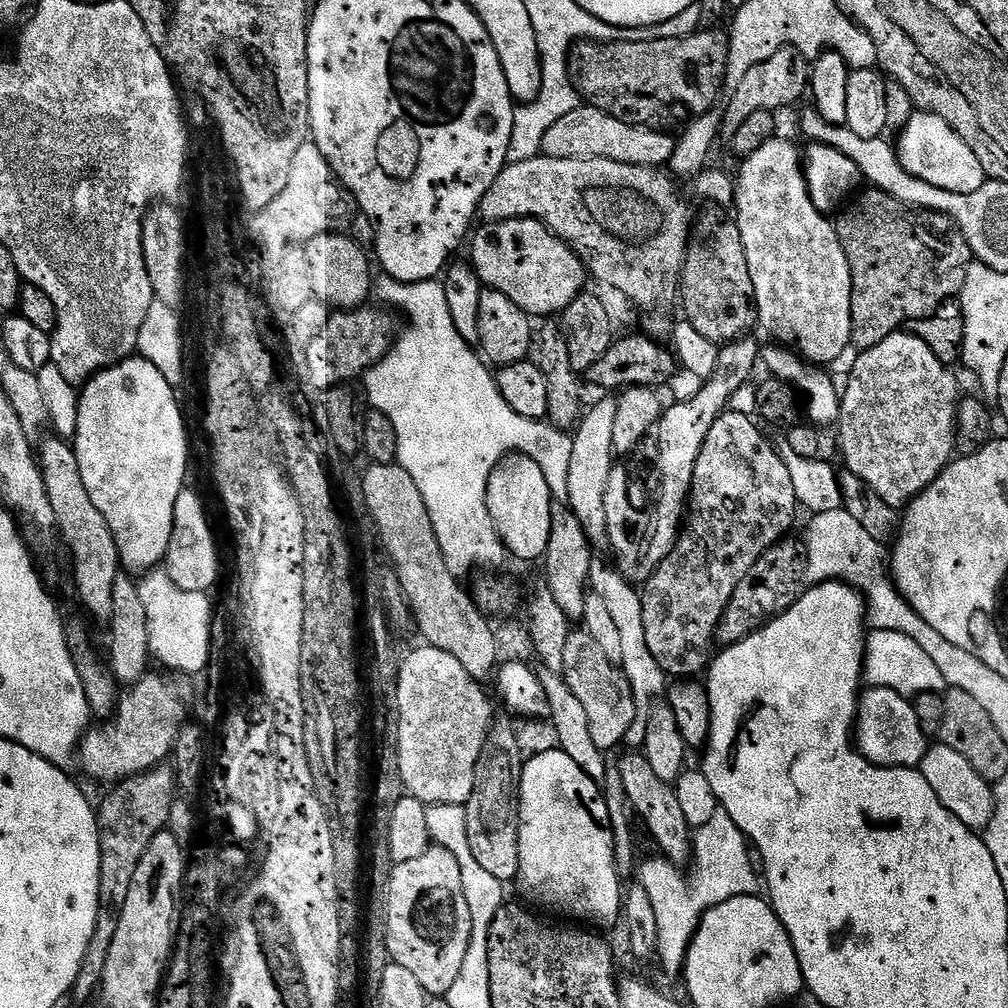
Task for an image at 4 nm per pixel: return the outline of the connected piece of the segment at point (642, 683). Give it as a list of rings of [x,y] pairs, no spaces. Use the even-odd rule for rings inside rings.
[[[594,556],[591,560],[589,570],[589,589],[592,594],[605,603],[609,610],[609,615],[613,616],[617,631],[621,635],[622,658],[620,659],[620,668],[624,676],[631,684],[631,690],[636,702],[636,716],[631,724],[631,730],[626,732],[624,744],[629,749],[636,750],[643,747],[647,731],[649,730],[649,718],[652,716],[654,701],[660,699],[668,690],[668,675],[662,670],[654,654],[650,653],[650,648],[646,643],[646,630],[643,625],[641,593],[625,579],[618,570],[615,570],[610,564]]]

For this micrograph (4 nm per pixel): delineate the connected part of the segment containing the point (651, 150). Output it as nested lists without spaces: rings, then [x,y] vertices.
[[[581,106],[570,110],[566,118],[550,126],[546,138],[542,140],[540,150],[543,155],[550,158],[578,158],[579,160],[610,158],[614,162],[660,168],[671,161],[677,141],[675,135],[667,136],[660,131],[664,130],[642,124],[627,124],[597,108]]]

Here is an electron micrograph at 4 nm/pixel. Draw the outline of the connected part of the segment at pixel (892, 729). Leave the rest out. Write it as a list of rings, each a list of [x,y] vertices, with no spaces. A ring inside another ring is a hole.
[[[869,687],[860,697],[856,714],[854,740],[858,750],[879,768],[916,768],[928,753],[930,741],[925,725],[920,723],[916,705],[909,697],[889,688]]]

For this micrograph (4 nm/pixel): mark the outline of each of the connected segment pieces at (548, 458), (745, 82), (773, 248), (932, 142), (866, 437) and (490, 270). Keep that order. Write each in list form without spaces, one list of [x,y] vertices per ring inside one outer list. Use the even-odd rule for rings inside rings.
[[[381,275],[375,281],[374,296],[375,299],[385,300],[380,302],[389,309],[397,313],[405,312],[408,315],[408,329],[397,335],[392,349],[362,377],[371,407],[394,422],[394,430],[398,434],[396,459],[406,474],[414,478],[414,486],[418,486],[422,493],[422,502],[426,502],[446,570],[458,578],[465,578],[475,568],[492,568],[506,560],[506,549],[488,509],[488,483],[494,466],[509,454],[529,456],[538,462],[538,466],[542,466],[542,474],[546,474],[546,482],[553,494],[567,493],[570,454],[574,454],[572,436],[550,422],[522,418],[522,414],[518,414],[508,405],[506,398],[502,398],[493,369],[481,359],[477,349],[458,334],[450,316],[449,303],[446,302],[446,290],[439,279],[403,284],[393,276]]]
[[[783,48],[778,50],[766,62],[758,62],[750,70],[746,70],[746,78],[738,82],[738,90],[734,90],[727,97],[728,109],[722,112],[722,132],[730,138],[750,118],[750,114],[761,110],[777,110],[776,108],[788,108],[791,104],[799,102],[809,91],[810,60],[797,48]]]
[[[780,139],[768,140],[766,146],[739,161],[734,219],[742,234],[742,246],[746,246],[746,266],[750,266],[750,282],[754,282],[759,327],[776,339],[773,341],[799,352],[805,360],[830,366],[852,344],[850,262],[846,262],[846,250],[842,250],[835,223],[817,210],[810,198],[801,149],[799,152],[790,141]]]
[[[917,111],[910,122],[899,133],[898,155],[900,165],[914,178],[922,178],[922,182],[930,182],[930,186],[938,186],[938,190],[950,190],[954,194],[974,194],[986,183],[982,170],[982,162],[966,146],[966,142],[942,118],[933,112]]]
[[[905,330],[861,351],[857,365],[847,377],[848,389],[845,387],[842,392],[838,421],[840,448],[844,451],[843,467],[862,478],[869,493],[880,504],[903,509],[927,491],[952,463],[958,448],[958,417],[962,403],[960,384],[952,372],[949,365],[938,360],[930,346]]]
[[[503,220],[493,224],[484,222],[475,229],[470,240],[471,244],[470,263],[483,287],[493,288],[506,294],[506,298],[510,298],[510,302],[514,302],[514,306],[527,312],[529,317],[555,317],[552,316],[555,312],[556,315],[563,313],[564,309],[570,306],[570,302],[574,302],[574,298],[578,298],[581,292],[585,291],[586,269],[584,263],[580,261],[579,256],[565,240],[560,240],[542,222],[537,220]]]

